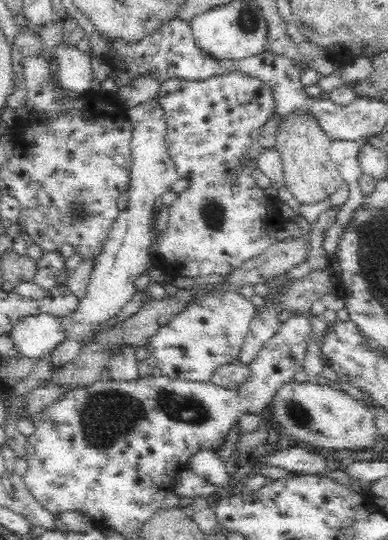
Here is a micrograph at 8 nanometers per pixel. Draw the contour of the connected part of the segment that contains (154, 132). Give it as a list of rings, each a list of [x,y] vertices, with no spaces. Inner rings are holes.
[[[157,100],[142,103],[124,112],[128,120],[135,125],[131,139],[132,167],[127,190],[129,205],[116,217],[108,239],[103,244],[102,253],[95,259],[87,291],[84,297],[80,298],[78,310],[60,319],[70,337],[75,337],[82,349],[86,345],[92,345],[98,339],[98,331],[102,329],[102,325],[112,321],[132,300],[137,293],[134,281],[143,274],[157,273],[159,264],[149,253],[149,246],[155,234],[151,227],[152,207],[156,199],[170,191],[172,183],[181,178],[174,160],[167,152],[166,122]]]

